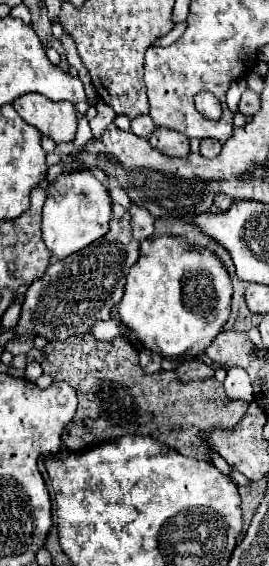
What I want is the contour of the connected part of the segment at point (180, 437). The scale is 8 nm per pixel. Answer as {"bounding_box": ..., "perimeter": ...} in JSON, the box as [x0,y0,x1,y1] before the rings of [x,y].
{"bounding_box":[28,335,248,461],"perimeter":[[[92,335],[70,337],[68,341],[50,341],[44,349],[32,349],[28,355],[38,361],[42,371],[54,381],[66,381],[78,393],[76,415],[62,433],[62,441],[74,453],[84,451],[90,443],[110,441],[138,429],[186,457],[210,461],[210,447],[202,441],[200,433],[212,427],[232,429],[248,407],[242,401],[228,399],[222,383],[214,377],[180,383],[174,371],[144,375],[138,363],[138,353],[128,339],[102,343]]]}

